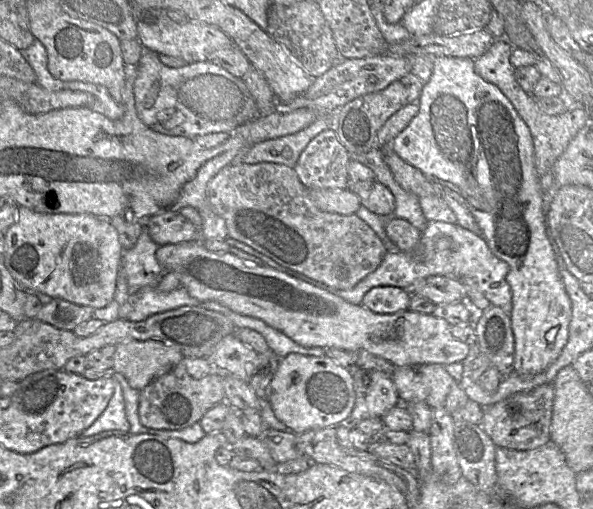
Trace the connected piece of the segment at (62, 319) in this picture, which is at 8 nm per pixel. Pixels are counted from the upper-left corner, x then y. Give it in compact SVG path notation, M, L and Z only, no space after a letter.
M52 298L49 303L41 307L35 318L56 328L73 331L76 326L91 319L94 310L90 306Z

